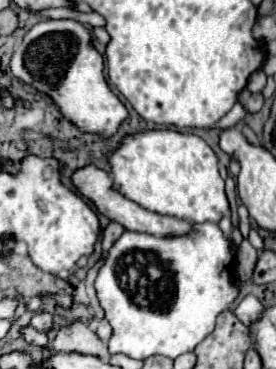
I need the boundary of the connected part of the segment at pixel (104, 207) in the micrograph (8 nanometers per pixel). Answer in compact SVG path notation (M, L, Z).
M88 163L80 169L76 169L72 173L72 183L74 187L78 189L78 193L86 199L90 199L96 207L96 211L116 223L120 223L124 229L130 229L130 231L140 231L140 233L152 233L152 235L186 235L188 233L188 227L190 223L188 221L182 221L182 219L176 219L176 217L170 217L170 215L160 215L160 213L152 213L144 207L140 207L138 203L126 199L124 195L120 195L118 191L112 189L112 179L108 175L108 171L96 167L94 163Z

